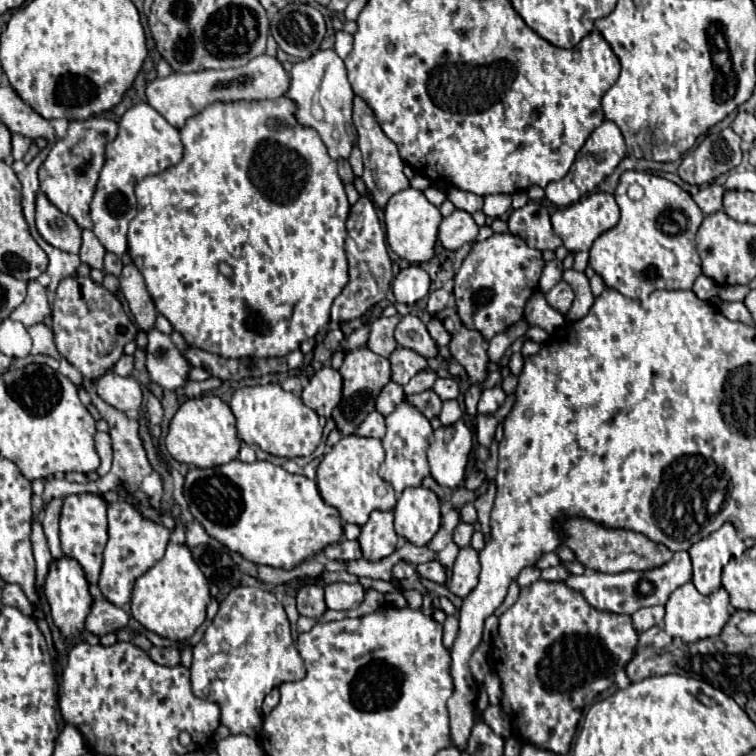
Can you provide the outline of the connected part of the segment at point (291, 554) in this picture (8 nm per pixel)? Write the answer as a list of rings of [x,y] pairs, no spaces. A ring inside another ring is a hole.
[[[233,459],[225,465],[211,469],[189,469],[189,473],[185,475],[183,495],[189,503],[191,515],[205,527],[205,531],[213,539],[259,565],[291,569],[301,561],[309,559],[313,553],[323,551],[325,545],[337,543],[343,535],[341,517],[335,507],[327,505],[321,499],[317,483],[303,475],[287,473],[283,467],[277,467],[269,461],[243,463],[239,459]]]

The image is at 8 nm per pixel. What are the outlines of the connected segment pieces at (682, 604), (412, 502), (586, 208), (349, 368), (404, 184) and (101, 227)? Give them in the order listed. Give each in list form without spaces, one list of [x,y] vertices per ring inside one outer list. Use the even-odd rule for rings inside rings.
[[[685,583],[671,593],[665,605],[665,633],[685,643],[695,643],[699,639],[717,637],[729,619],[727,607],[729,607],[729,595],[725,589],[719,589],[717,593],[711,593],[709,597],[705,597],[695,589],[693,583]]]
[[[405,489],[393,509],[397,535],[417,547],[427,545],[441,527],[439,507],[439,499],[431,489]]]
[[[593,193],[589,197],[579,199],[577,203],[569,205],[569,207],[561,207],[551,215],[551,223],[553,223],[553,231],[563,239],[563,245],[569,251],[589,251],[593,241],[605,233],[607,229],[615,227],[619,221],[619,207],[613,199],[611,193]]]
[[[361,347],[361,349],[345,355],[345,361],[343,361],[339,373],[343,377],[343,397],[341,397],[341,403],[337,405],[337,409],[333,411],[333,419],[337,423],[339,433],[347,437],[347,435],[353,435],[357,431],[359,423],[363,423],[363,419],[375,409],[379,391],[383,391],[383,387],[391,381],[391,363],[389,363],[389,359],[375,355],[367,347]]]
[[[359,97],[353,99],[353,123],[355,123],[355,129],[359,133],[357,145],[363,153],[363,165],[365,165],[363,181],[367,185],[369,193],[373,195],[373,201],[381,209],[385,209],[391,195],[395,195],[403,189],[409,189],[409,179],[403,173],[403,159],[399,157],[399,151],[397,151],[395,143],[381,131],[371,107],[367,107],[367,103],[363,103],[363,99],[359,99]]]
[[[137,103],[127,109],[117,125],[115,139],[105,147],[105,165],[99,173],[97,191],[91,201],[91,219],[95,223],[93,233],[101,245],[115,255],[123,255],[127,251],[127,225],[137,215],[133,191],[137,181],[177,165],[183,157],[183,143],[179,129],[167,123],[149,103]]]

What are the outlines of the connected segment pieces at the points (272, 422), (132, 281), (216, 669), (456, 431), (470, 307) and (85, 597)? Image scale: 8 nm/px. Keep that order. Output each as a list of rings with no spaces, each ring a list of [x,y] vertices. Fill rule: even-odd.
[[[279,383],[237,389],[231,399],[231,411],[237,417],[239,439],[243,439],[247,445],[259,445],[271,455],[305,457],[311,455],[321,441],[323,427],[319,425],[315,411],[311,411],[301,397],[283,391]]]
[[[127,265],[127,267],[123,267],[119,281],[121,281],[121,295],[127,301],[129,311],[133,313],[131,317],[133,317],[135,325],[143,331],[149,331],[155,325],[157,309],[145,287],[143,275],[137,271],[135,265]]]
[[[261,585],[257,587],[235,587],[219,605],[219,613],[215,621],[207,627],[203,639],[193,649],[193,663],[191,663],[191,685],[193,693],[199,699],[207,699],[219,705],[221,709],[221,725],[225,725],[233,735],[251,735],[253,739],[259,737],[263,725],[261,705],[265,695],[281,683],[287,681],[301,681],[305,677],[305,665],[301,655],[297,653],[289,629],[289,619],[285,615],[282,600],[285,594],[273,593],[274,585],[265,591]],[[221,641],[227,641],[231,647],[239,647],[241,643],[247,645],[245,655],[233,655],[221,651]]]
[[[465,421],[435,431],[435,441],[427,449],[431,477],[441,487],[459,487],[465,477],[467,457],[473,447],[473,433]]]
[[[493,233],[489,239],[477,241],[455,275],[453,295],[461,321],[469,329],[477,329],[487,341],[503,333],[523,319],[523,307],[537,291],[543,265],[541,251],[527,247],[523,239],[511,233]]]
[[[61,557],[61,559],[51,561],[43,591],[45,591],[45,597],[51,605],[51,617],[65,637],[77,635],[85,627],[85,617],[89,615],[89,609],[91,609],[91,595],[89,595],[87,585],[89,583],[83,575],[83,569],[79,567],[79,563],[75,563],[75,559]]]

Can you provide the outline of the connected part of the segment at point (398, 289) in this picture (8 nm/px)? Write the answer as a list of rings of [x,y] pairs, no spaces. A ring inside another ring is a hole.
[[[409,265],[393,279],[391,287],[399,303],[413,305],[429,293],[429,275],[419,265]]]

